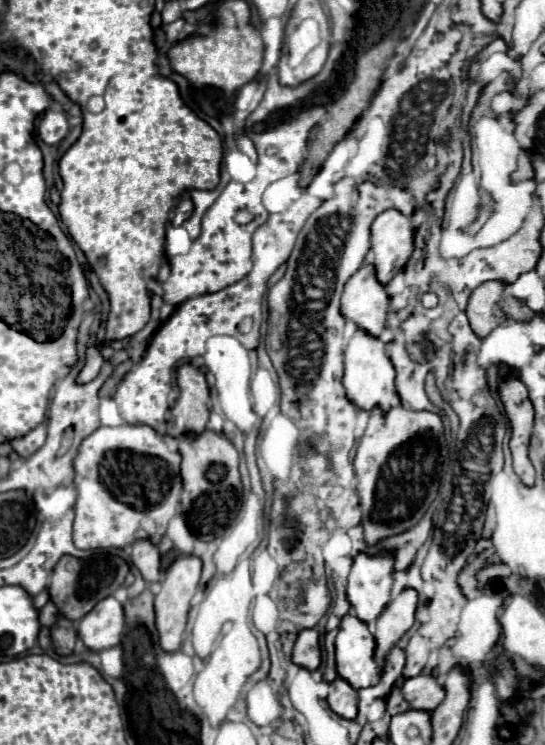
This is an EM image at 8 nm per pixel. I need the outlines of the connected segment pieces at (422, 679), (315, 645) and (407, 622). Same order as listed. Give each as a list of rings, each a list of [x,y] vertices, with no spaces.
[[[422,674],[408,678],[402,686],[402,696],[410,704],[412,710],[424,710],[424,712],[434,712],[436,706],[444,698],[442,686],[436,682],[432,674]]]
[[[306,628],[298,632],[292,660],[306,670],[316,670],[320,666],[320,638],[316,630]]]
[[[404,590],[400,592],[380,614],[376,622],[372,622],[372,634],[376,640],[374,656],[376,660],[384,660],[386,654],[392,650],[392,646],[410,630],[414,624],[414,610],[416,610],[418,594],[416,590]]]

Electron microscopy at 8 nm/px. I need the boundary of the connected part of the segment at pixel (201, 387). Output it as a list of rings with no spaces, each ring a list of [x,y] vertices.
[[[182,364],[176,370],[176,380],[180,396],[172,410],[172,420],[168,424],[170,436],[180,436],[184,432],[204,432],[208,424],[208,398],[210,390],[200,368],[192,364]]]

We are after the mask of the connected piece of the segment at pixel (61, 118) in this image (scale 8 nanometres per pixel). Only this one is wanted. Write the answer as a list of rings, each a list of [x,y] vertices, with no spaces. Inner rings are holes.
[[[46,110],[40,120],[40,126],[38,126],[38,136],[46,144],[58,144],[68,134],[68,130],[70,130],[70,126],[68,126],[64,112]]]

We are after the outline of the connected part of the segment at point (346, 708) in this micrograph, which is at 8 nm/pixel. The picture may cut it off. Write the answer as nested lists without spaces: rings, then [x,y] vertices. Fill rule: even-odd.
[[[342,678],[330,682],[330,692],[328,692],[328,706],[334,714],[338,714],[344,720],[354,720],[356,718],[356,706],[358,706],[358,694],[356,690]]]

